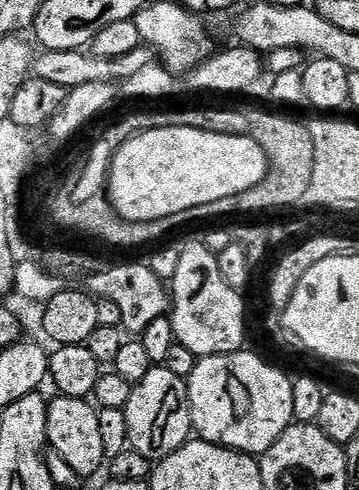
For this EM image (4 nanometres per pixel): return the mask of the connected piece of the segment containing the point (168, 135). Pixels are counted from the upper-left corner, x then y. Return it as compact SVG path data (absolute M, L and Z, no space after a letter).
M159 127L126 137L107 171L107 197L113 210L122 223L148 224L176 214L188 215L191 208L234 198L255 188L269 173L269 162L252 136L240 138L239 134L216 134L193 127Z

